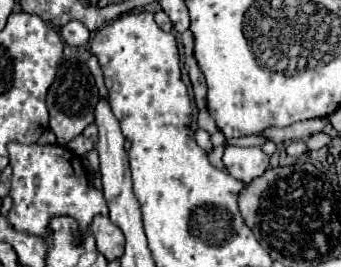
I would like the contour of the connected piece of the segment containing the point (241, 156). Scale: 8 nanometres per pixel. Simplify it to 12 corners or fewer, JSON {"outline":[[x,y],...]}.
{"outline":[[259,146],[225,148],[223,164],[233,178],[251,182],[267,170]]}

